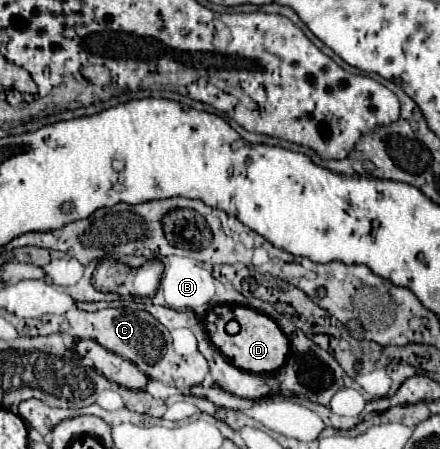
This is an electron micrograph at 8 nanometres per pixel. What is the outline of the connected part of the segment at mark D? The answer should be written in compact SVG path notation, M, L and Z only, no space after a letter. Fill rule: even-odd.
M217 306L213 308L207 316L205 316L205 328L213 340L213 344L237 366L243 368L247 372L255 372L255 374L263 374L263 372L273 372L279 366L283 366L285 356L289 352L289 340L285 338L285 334L281 332L281 328L275 324L275 320L271 320L269 316L251 310L247 306ZM229 320L237 320L241 324L239 334L231 336L225 332L225 324Z

